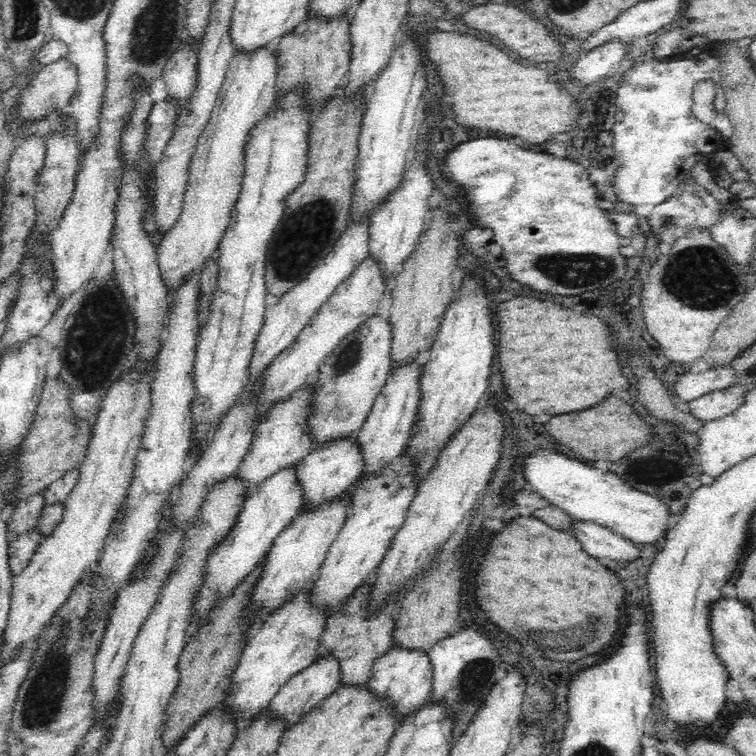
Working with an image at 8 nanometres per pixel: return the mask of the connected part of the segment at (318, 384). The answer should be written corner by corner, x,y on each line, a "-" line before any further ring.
371,316
342,342
324,360
312,375
317,406
310,418
314,444
336,437
356,434
372,409
376,396
384,386
392,366
393,329
389,318

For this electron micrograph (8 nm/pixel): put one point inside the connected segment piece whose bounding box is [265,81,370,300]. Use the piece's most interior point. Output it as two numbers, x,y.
316,213

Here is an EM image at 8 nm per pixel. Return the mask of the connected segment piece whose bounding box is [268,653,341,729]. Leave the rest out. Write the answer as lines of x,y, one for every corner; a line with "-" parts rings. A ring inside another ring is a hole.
328,653
316,658
300,672
294,673
282,686
270,701
268,709
274,715
282,715
286,719
286,729
294,724
306,711
314,708
325,696
328,696
340,684
340,660

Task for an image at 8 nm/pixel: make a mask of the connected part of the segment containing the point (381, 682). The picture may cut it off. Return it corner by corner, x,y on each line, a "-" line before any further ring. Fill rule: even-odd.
394,643
374,660
368,685
376,695
386,695
388,701
398,707
398,715
404,716
428,700
431,696
432,680
434,667
426,649
413,649

